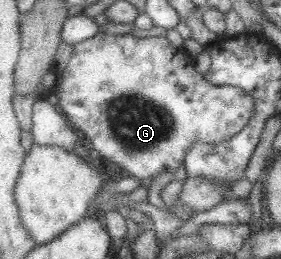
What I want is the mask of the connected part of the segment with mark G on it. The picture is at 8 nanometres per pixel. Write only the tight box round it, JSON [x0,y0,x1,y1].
[53,33,253,185]

